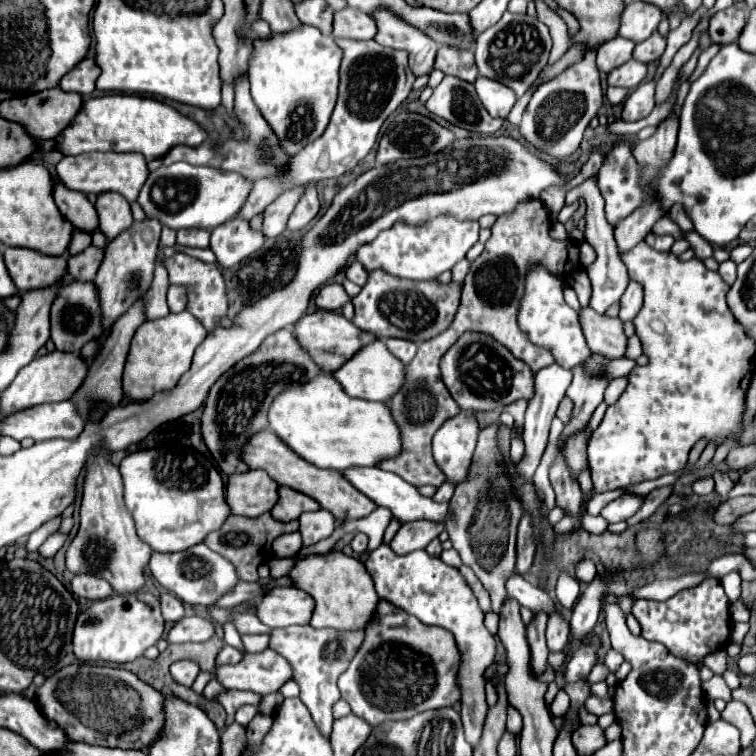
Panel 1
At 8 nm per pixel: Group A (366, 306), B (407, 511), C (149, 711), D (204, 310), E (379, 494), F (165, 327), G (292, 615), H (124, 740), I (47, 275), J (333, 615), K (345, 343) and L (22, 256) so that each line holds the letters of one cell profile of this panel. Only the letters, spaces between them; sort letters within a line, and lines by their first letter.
A
B E
C H
D
F
G
I L
J
K

